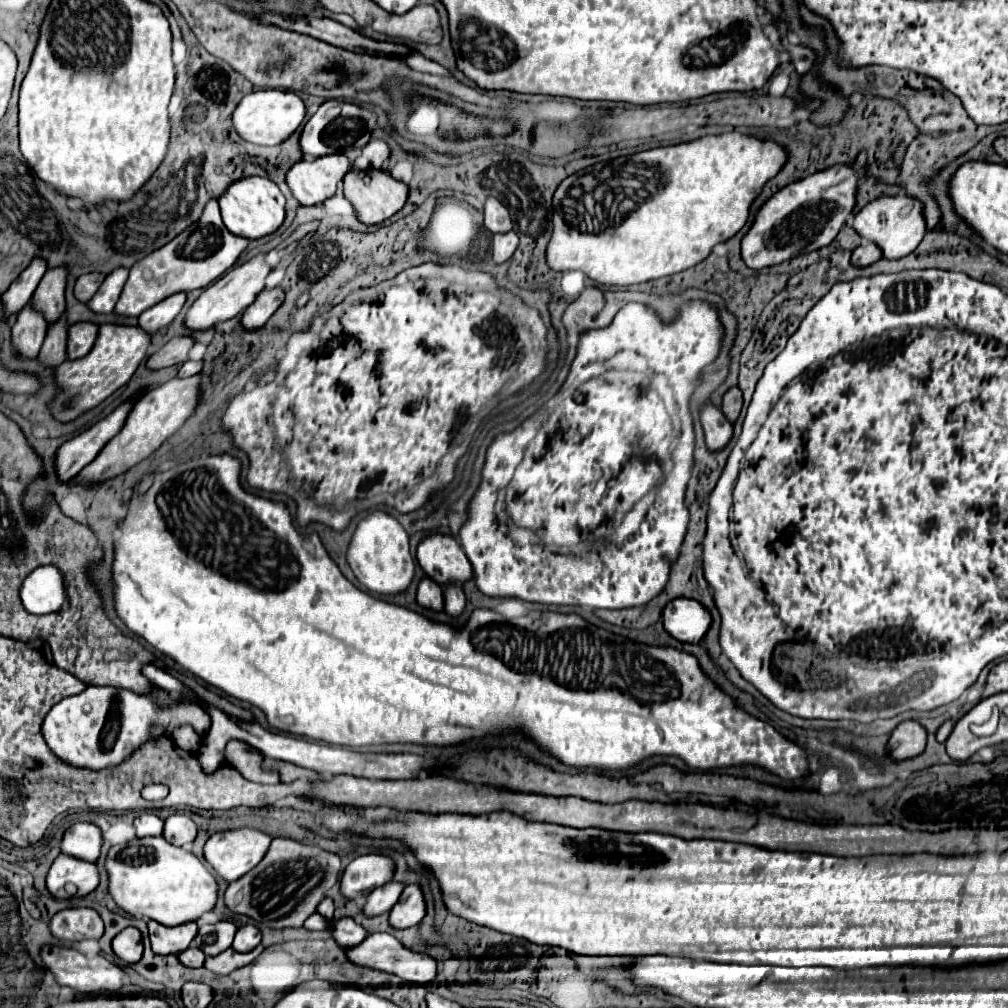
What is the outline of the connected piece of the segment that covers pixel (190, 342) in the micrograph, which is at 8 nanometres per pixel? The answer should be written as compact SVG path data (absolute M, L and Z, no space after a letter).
M176 336L172 340L168 340L156 354L152 354L148 358L148 368L158 370L158 368L166 368L166 366L174 366L174 364L182 364L188 358L190 348L194 346L194 338L192 336Z

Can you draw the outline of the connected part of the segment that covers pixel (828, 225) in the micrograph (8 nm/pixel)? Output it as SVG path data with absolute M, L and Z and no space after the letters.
M852 164L832 166L778 190L762 204L762 208L756 212L752 228L742 238L740 252L744 264L752 270L762 270L782 264L798 252L802 254L828 246L846 224L854 208L856 180L858 176Z

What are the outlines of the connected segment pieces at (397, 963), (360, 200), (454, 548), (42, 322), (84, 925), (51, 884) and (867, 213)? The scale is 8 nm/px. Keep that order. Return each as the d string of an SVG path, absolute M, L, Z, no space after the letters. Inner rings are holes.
M368 934L364 938L364 942L360 942L358 946L354 948L346 948L346 958L358 966L366 966L366 968L376 968L376 970L382 970L382 972L390 972L390 974L396 974L400 976L402 980L408 980L408 982L418 982L418 984L426 984L426 982L432 982L434 976L436 976L436 960L426 956L426 954L418 954L418 952L412 952L408 948L404 948L394 936L390 934Z
M350 170L342 180L342 192L344 192L344 198L354 206L358 222L366 226L384 222L386 218L396 214L406 204L406 198L408 198L408 186L394 180L390 174L382 170L364 170L364 172Z
M446 534L424 536L416 548L416 558L422 570L438 584L446 580L470 580L472 566L462 550L462 546Z
M28 302L16 316L14 324L12 324L12 340L16 350L22 356L36 356L40 352L40 346L44 342L46 336L46 328L48 322L44 318L42 312L38 312L32 302Z
M66 908L54 914L50 930L56 938L80 942L88 938L100 938L104 934L102 918L92 908Z
M58 856L46 876L46 888L54 898L68 898L66 886L76 886L76 896L86 896L98 886L98 870L94 864L74 860L72 856Z
M882 196L870 204L866 204L856 216L854 216L854 230L874 242L886 260L898 260L908 256L910 252L916 250L920 240L926 234L926 224L922 218L922 204L906 198L906 196Z

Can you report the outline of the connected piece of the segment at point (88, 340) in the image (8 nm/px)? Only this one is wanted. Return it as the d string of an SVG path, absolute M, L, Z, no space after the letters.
M76 322L68 328L68 360L82 358L94 346L98 326L94 322Z

